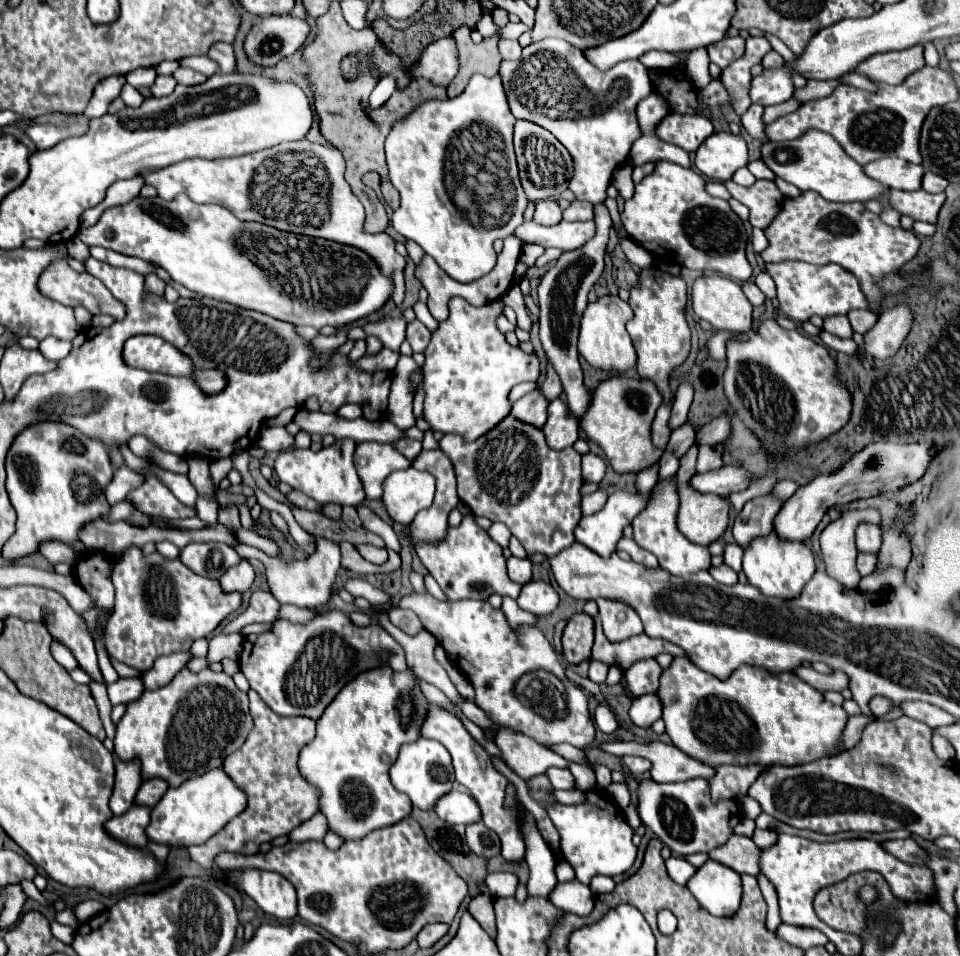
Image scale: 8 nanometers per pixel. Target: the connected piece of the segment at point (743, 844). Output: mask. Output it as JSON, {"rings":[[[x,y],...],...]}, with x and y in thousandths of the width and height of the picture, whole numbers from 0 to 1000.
{"rings":[[[763,872],[756,883],[752,883],[748,889],[740,891],[740,897],[748,900],[750,904],[760,906],[769,914],[783,914],[783,916],[788,916],[792,912],[790,891],[792,891],[790,885],[781,877]]]}

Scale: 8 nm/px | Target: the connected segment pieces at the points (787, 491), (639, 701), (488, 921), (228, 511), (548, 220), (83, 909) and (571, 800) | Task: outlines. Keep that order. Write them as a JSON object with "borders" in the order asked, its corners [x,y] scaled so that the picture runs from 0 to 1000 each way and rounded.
{"borders":[[[[813,502],[813,504],[806,508],[804,517],[810,519],[810,521],[815,521],[815,523],[821,523],[829,513],[831,513],[831,506],[829,506],[827,502]]],[[[683,726],[665,728],[656,741],[656,753],[667,762],[677,762],[690,749],[690,736]]],[[[498,935],[496,939],[492,939],[488,954],[500,964],[500,969],[513,979],[517,981],[517,967],[515,967],[515,954],[513,954],[513,939]]],[[[233,529],[233,531],[229,531],[227,546],[229,546],[231,550],[238,550],[238,552],[250,552],[248,531],[246,531],[246,529]]],[[[571,207],[571,209],[560,211],[560,213],[558,213],[556,230],[558,230],[560,234],[567,234],[567,236],[581,234],[581,232],[585,230],[585,218],[581,215],[581,209],[579,209],[579,207]]],[[[88,941],[88,944],[83,944],[83,946],[77,948],[77,958],[79,958],[79,962],[83,967],[90,964],[90,962],[94,962],[94,960],[98,960],[104,954],[108,954],[108,946],[102,944],[102,941]]],[[[596,824],[596,826],[575,826],[575,835],[581,839],[581,841],[600,841],[600,839],[606,839],[608,828]]]]}

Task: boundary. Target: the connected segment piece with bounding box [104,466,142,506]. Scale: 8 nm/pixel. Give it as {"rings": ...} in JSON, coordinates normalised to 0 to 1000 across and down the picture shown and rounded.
{"rings":[[[127,487],[127,490],[119,490],[118,501],[110,510],[110,523],[115,529],[127,525],[131,521],[131,517],[135,513],[140,513],[142,508],[148,506],[148,498],[140,492],[135,492],[133,487]]]}

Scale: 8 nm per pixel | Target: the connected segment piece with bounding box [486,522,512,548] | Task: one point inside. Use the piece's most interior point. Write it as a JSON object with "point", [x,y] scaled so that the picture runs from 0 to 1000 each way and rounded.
{"point":[519,556]}

